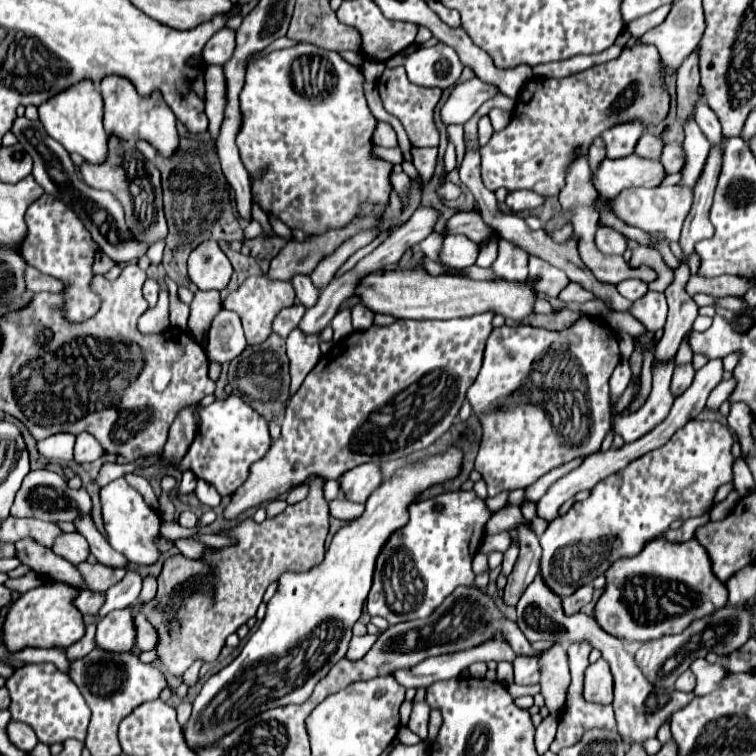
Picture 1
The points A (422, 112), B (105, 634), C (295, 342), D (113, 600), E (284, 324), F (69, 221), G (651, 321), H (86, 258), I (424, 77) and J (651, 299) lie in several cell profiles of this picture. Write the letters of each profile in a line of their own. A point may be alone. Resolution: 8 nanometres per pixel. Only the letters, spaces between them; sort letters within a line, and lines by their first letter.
A
B
C
D
E
F H
G J
I

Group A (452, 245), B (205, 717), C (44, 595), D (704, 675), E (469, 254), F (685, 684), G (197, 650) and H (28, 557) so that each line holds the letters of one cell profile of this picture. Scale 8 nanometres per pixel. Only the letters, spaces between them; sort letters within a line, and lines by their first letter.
A E
B
C
D
F
G
H

